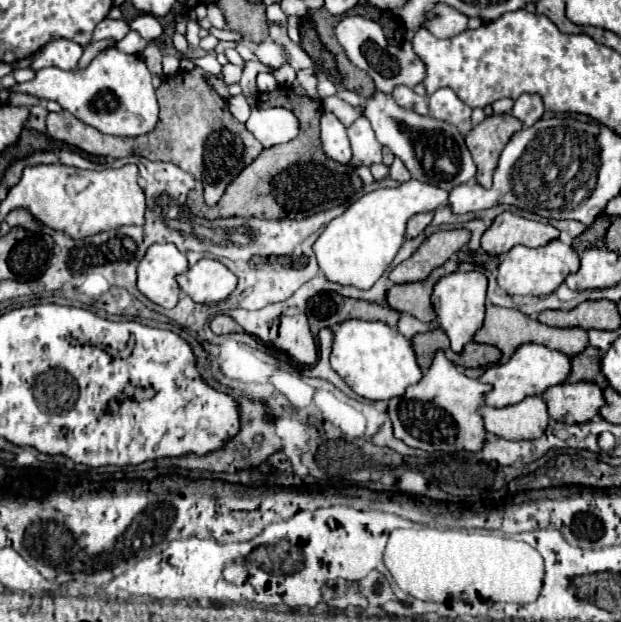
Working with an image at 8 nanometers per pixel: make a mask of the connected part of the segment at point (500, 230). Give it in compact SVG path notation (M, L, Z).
M502 212L484 232L482 248L492 256L500 256L518 244L536 248L548 244L554 238L558 238L558 230L552 224L542 224L512 212Z

